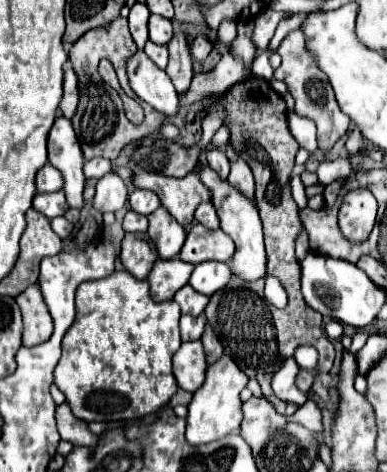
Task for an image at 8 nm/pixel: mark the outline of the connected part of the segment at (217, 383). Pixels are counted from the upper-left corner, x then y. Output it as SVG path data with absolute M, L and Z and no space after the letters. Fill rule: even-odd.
M223 356L217 364L207 368L207 378L203 386L193 394L193 402L189 404L189 414L187 414L187 432L185 438L191 446L201 446L209 444L215 440L221 440L229 434L237 434L241 426L241 400L239 394L247 384L247 376L233 364L229 356Z

